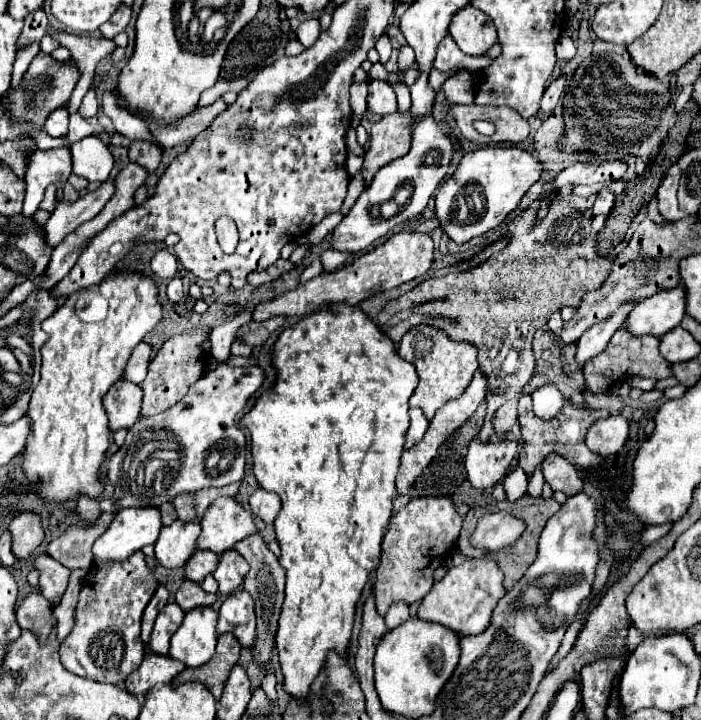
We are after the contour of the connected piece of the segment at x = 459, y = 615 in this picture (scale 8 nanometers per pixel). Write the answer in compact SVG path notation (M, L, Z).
M465 559L461 565L451 567L447 575L433 585L429 595L421 601L417 617L445 625L459 635L479 635L489 627L493 609L505 593L503 573L493 559Z

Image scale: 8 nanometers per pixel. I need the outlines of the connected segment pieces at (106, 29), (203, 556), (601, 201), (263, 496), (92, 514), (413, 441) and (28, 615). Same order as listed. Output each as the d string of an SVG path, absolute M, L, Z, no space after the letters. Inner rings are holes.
M121 5L121 9L117 9L117 13L113 13L113 17L105 25L101 25L103 37L113 39L117 33L121 33L129 25L129 19L131 19L131 9L127 5Z
M195 551L193 557L185 565L185 577L189 581L201 583L209 573L213 573L219 565L219 555L209 551Z
M609 189L601 191L601 193L597 195L597 199L595 199L595 205L591 207L591 215L593 215L593 217L597 217L597 215L609 215L613 203L615 203L613 193L611 193Z
M259 487L259 489L251 495L251 499L249 499L249 507L251 507L251 511L253 511L257 517L261 517L265 523L273 523L275 517L277 517L277 513L279 513L279 509L281 509L281 499L279 499L275 493L265 491L265 489Z
M87 495L78 499L76 509L82 519L87 521L96 520L102 512L99 502L96 499L87 497Z
M409 409L409 415L411 415L411 427L407 431L405 449L411 449L413 445L417 445L423 439L427 427L429 427L429 423L427 423L425 415L421 413L421 409Z
M33 591L31 595L27 595L25 601L17 607L17 623L21 625L21 629L33 631L41 645L49 639L55 619L51 605L41 595L41 591Z

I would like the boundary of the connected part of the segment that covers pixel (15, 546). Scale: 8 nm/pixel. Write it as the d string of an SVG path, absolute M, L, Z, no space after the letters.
M35 513L17 515L9 525L9 533L13 541L11 553L15 555L17 561L29 561L45 537L41 517Z

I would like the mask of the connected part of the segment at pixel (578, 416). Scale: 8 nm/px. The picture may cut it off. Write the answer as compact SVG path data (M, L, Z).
M521 395L517 411L519 411L521 433L523 433L523 449L519 451L519 465L523 467L523 471L527 475L533 475L533 471L537 467L541 467L541 463L545 461L545 457L549 453L557 453L557 455L565 457L571 465L579 463L581 467L587 467L587 469L593 469L593 471L603 467L603 457L599 457L597 453L593 453L585 447L585 435L587 435L587 429L593 425L593 421L609 415L605 409L595 411L595 409L577 409L573 405L567 405L559 411L559 415L555 419L541 421L541 419L535 417L535 413L531 413L531 395Z

